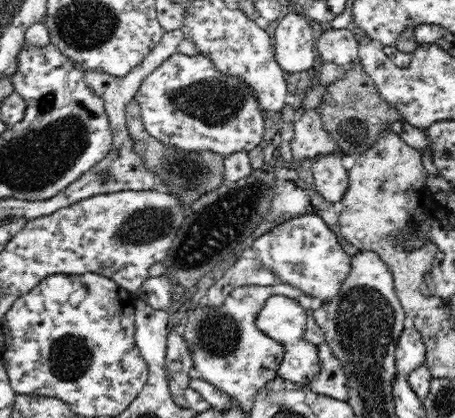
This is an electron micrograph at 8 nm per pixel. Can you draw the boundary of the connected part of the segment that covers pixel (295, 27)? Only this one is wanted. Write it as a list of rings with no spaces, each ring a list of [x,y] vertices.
[[[289,12],[282,20],[278,21],[278,26],[275,29],[273,38],[275,43],[275,59],[282,67],[283,71],[288,73],[293,72],[308,72],[314,64],[316,52],[314,47],[317,46],[317,41],[314,39],[314,32],[310,25],[310,18],[298,12]]]

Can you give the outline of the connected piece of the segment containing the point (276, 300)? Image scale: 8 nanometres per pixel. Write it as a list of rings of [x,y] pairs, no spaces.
[[[274,295],[268,298],[257,316],[257,328],[264,335],[284,345],[284,360],[280,362],[278,377],[290,380],[298,386],[310,387],[310,380],[320,373],[321,365],[318,358],[318,347],[305,340],[307,313],[300,302],[282,295]]]

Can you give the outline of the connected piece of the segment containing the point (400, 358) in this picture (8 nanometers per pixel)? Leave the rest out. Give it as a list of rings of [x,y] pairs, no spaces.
[[[407,324],[395,350],[398,373],[408,376],[410,372],[418,370],[422,365],[425,365],[425,354],[426,346],[421,333]]]

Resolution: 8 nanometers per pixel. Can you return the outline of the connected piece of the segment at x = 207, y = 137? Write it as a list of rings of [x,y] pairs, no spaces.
[[[172,54],[144,78],[133,100],[140,105],[145,132],[153,136],[162,147],[175,146],[188,154],[211,150],[216,154],[229,155],[240,151],[248,152],[255,146],[262,145],[266,113],[258,103],[254,89],[240,77],[232,77],[216,69],[208,55]]]

